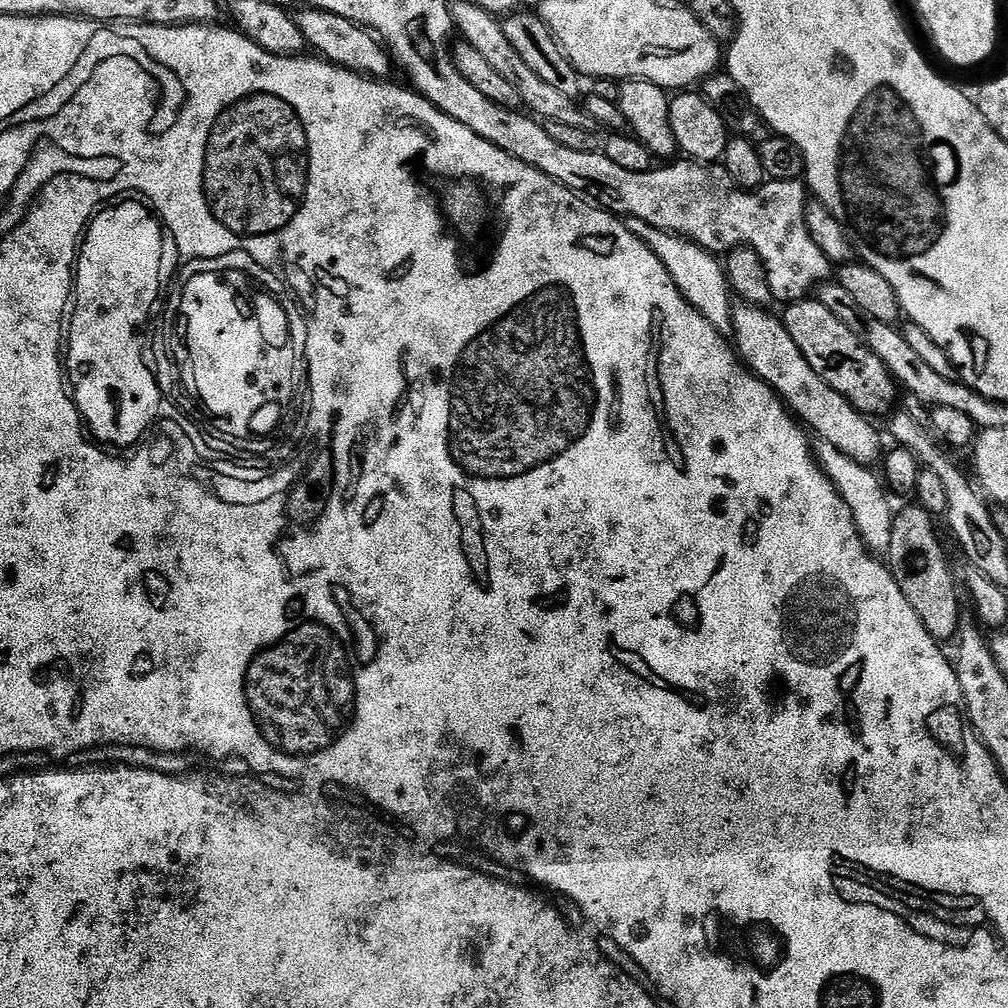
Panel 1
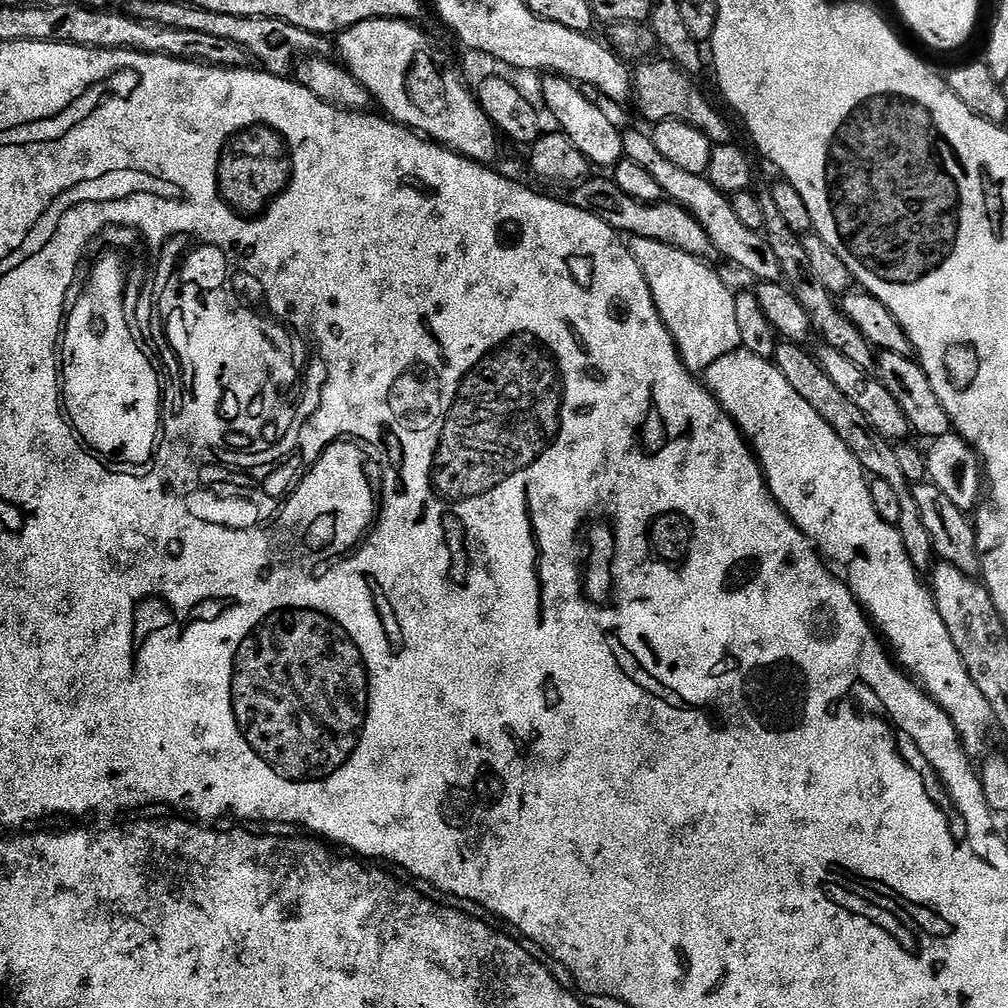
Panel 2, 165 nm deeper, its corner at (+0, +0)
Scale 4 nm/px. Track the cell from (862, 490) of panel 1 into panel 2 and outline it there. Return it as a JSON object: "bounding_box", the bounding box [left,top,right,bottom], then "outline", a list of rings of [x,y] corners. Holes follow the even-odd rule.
{"bounding_box":[702,347,994,757],"outline":[[[739,347],[707,368],[702,373],[702,383],[751,444],[760,461],[760,469],[764,471],[770,494],[780,509],[790,517],[794,526],[798,526],[798,530],[802,530],[802,534],[806,534],[825,561],[839,569],[844,583],[864,607],[896,663],[931,696],[933,702],[946,710],[968,755],[979,757],[979,752],[988,744],[988,731],[994,728],[990,702],[982,698],[982,690],[978,690],[974,678],[970,678],[962,662],[962,654],[958,654],[958,646],[954,646],[954,638],[950,638],[950,630],[946,630],[946,622],[942,622],[942,614],[938,614],[938,606],[929,585],[920,581],[923,580],[921,573],[916,571],[914,562],[910,562],[906,546],[902,546],[899,527],[878,518],[878,510],[874,510],[870,477],[858,458],[846,450],[846,442],[842,442],[842,438],[830,430],[822,414],[818,414],[818,410],[814,410],[806,398],[801,398],[794,391],[794,386],[786,382],[786,378],[782,378],[772,360],[758,358],[758,354],[750,354],[750,350]]]}

